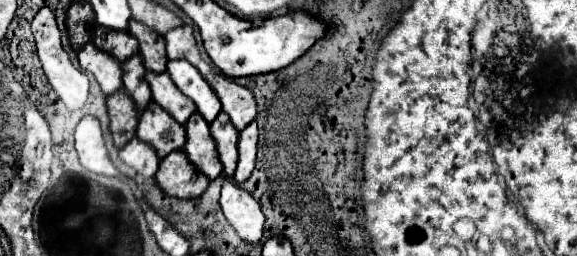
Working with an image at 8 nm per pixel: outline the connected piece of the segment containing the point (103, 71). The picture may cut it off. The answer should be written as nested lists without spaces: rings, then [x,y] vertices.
[[[88,44],[86,48],[82,48],[78,52],[78,60],[84,70],[94,74],[94,78],[98,80],[106,96],[122,88],[122,76],[120,76],[118,62],[114,62],[112,58],[106,58],[106,54],[102,54],[100,50],[94,50],[94,44]]]

